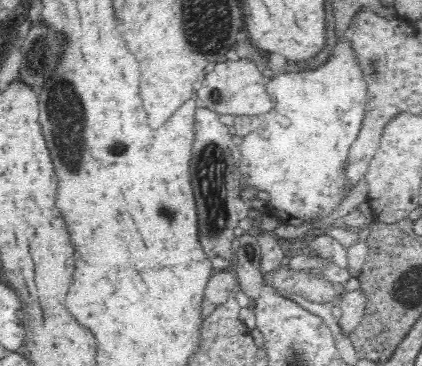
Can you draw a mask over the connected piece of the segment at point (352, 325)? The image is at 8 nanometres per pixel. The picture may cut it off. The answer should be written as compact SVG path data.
M363 287L340 292L336 302L341 309L341 317L338 319L341 328L353 335L353 331L362 322L363 315L366 315L367 303Z

